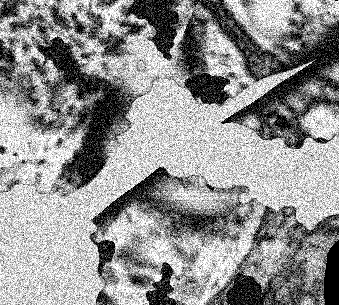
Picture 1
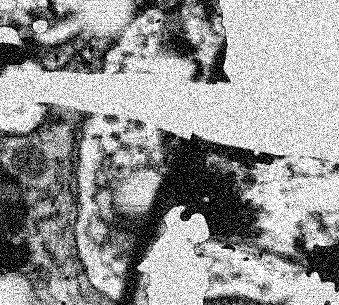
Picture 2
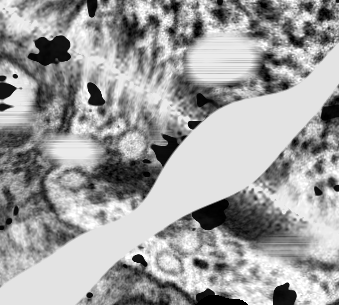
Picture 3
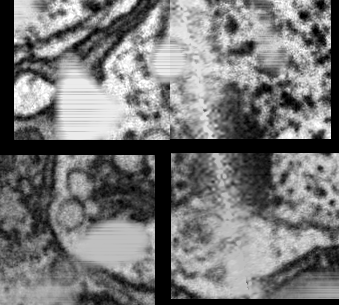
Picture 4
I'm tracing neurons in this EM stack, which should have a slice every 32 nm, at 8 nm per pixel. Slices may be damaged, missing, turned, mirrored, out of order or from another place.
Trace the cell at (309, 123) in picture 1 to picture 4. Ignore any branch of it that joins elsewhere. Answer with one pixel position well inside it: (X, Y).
(28, 95)

